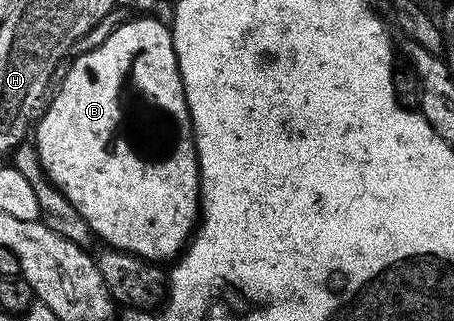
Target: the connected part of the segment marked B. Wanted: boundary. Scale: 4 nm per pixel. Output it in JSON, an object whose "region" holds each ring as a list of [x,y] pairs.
{"region":[[[134,18],[131,22],[122,22],[99,46],[86,50],[66,70],[62,83],[53,91],[49,99],[50,107],[41,111],[36,125],[32,130],[32,145],[38,149],[43,172],[50,177],[50,183],[84,216],[84,220],[95,235],[103,238],[107,247],[115,250],[125,250],[127,254],[137,254],[140,258],[149,258],[155,264],[165,263],[165,258],[174,260],[185,251],[192,235],[200,221],[200,199],[202,196],[202,181],[198,175],[198,153],[194,143],[194,129],[190,123],[188,100],[182,83],[180,64],[174,47],[174,36],[169,25],[166,26],[158,18]]]}

